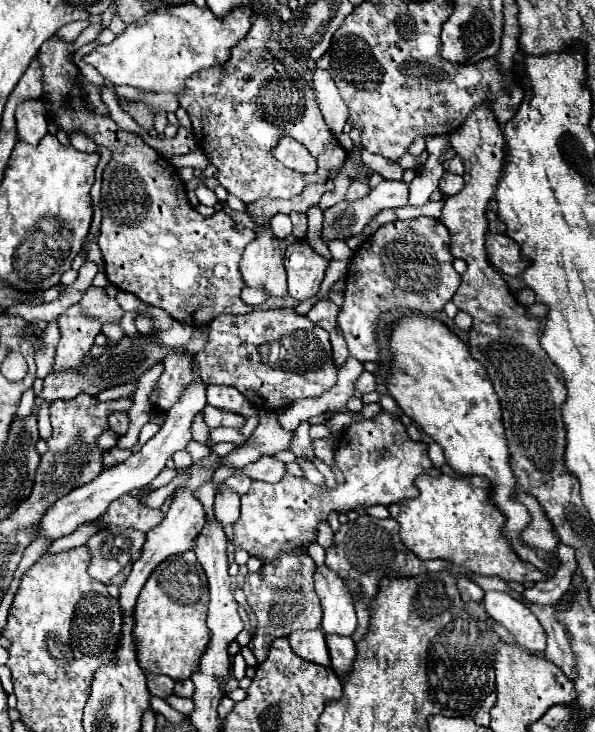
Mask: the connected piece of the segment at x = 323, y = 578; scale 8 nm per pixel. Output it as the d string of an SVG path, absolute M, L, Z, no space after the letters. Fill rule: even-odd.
M320 565L314 573L314 585L324 611L322 629L326 633L352 635L356 629L356 611L352 595L348 593L338 573L330 571L326 565Z

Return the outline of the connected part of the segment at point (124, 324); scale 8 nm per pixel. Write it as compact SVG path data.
M136 311L125 312L120 321L121 328L123 329L125 334L129 337L132 337L132 339L134 339L134 337L138 335L138 331L134 325L134 317L136 315L139 315L139 313Z

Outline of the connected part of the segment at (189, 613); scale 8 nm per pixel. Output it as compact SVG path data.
M194 551L172 555L152 571L138 595L134 611L138 663L144 671L168 675L174 681L190 679L190 675L198 671L198 659L202 657L202 651L206 651L206 643L210 643L210 631L206 627L208 601L206 573L196 561Z

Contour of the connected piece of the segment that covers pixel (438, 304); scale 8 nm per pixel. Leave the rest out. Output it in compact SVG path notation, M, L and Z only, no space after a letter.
M416 217L382 225L354 253L344 289L344 307L338 313L338 325L348 343L350 355L364 361L378 359L374 323L378 313L406 307L420 313L438 313L460 287L460 275L452 267L450 231L432 217Z

